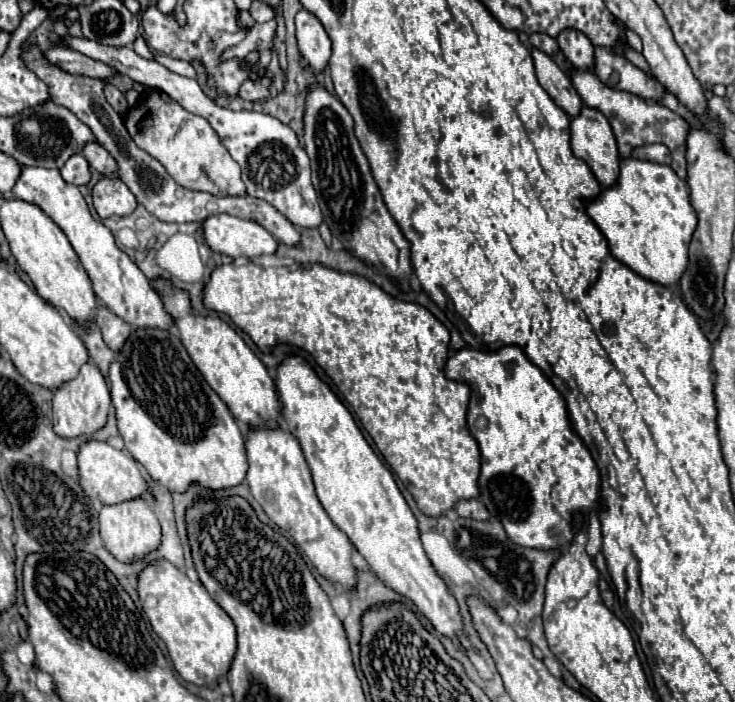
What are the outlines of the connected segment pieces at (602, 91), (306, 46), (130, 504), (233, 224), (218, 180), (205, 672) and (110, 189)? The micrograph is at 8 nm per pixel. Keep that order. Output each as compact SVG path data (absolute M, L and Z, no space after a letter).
M572 70L572 86L576 88L578 96L582 98L582 102L590 108L598 108L610 122L616 142L618 142L618 152L622 158L630 156L632 148L636 146L644 146L644 144L666 144L672 152L672 168L674 172L686 180L686 132L688 132L688 122L672 112L670 108L666 108L664 104L658 102L648 102L638 98L632 92L624 92L624 90L612 90L606 84L602 84L596 74L592 74L592 70Z
M304 8L296 14L296 40L302 54L302 62L306 62L314 74L322 72L328 66L332 42L322 22Z
M132 498L120 504L104 504L100 510L100 536L110 554L122 562L144 558L150 550L160 546L160 522L144 498Z
M230 214L210 216L200 224L200 228L204 232L204 242L214 252L230 258L256 258L262 254L274 254L278 248L278 240L266 228Z
M148 90L138 98L136 108L128 108L124 124L136 144L154 156L168 174L188 190L202 190L214 196L244 196L246 186L240 178L240 168L222 146L218 134L206 118L184 110L176 100L162 90Z
M168 560L150 562L138 574L138 598L152 630L166 644L174 668L186 682L214 686L218 676L226 676L226 668L234 658L236 628L200 582L192 582Z
M100 178L100 182L92 188L92 198L100 218L128 216L138 204L136 196L118 178Z

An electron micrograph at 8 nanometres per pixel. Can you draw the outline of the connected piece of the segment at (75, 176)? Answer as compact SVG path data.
M72 154L60 168L60 174L66 182L76 186L90 182L90 166L86 164L86 158L82 154Z

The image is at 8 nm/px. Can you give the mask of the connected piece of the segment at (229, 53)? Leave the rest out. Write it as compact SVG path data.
M270 20L266 24L254 24L248 30L248 36L242 44L230 48L224 52L224 58L232 58L232 56L246 56L252 50L266 50L272 48L274 44L274 30L276 30L276 20Z

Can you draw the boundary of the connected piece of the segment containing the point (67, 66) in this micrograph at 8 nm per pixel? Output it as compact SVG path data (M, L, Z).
M50 48L44 52L46 60L60 70L74 74L74 76L90 76L90 78L108 78L114 74L114 70L108 64L90 60L88 56L82 56L80 52L74 52L70 48Z

